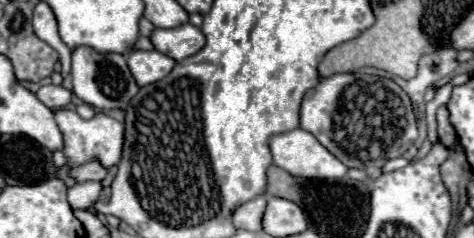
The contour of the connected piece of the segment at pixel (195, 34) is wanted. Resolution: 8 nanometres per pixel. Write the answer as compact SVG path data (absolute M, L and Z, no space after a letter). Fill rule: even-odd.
M184 23L172 29L154 29L150 41L156 51L172 57L174 61L182 61L184 57L198 53L204 47L206 37L198 27Z

